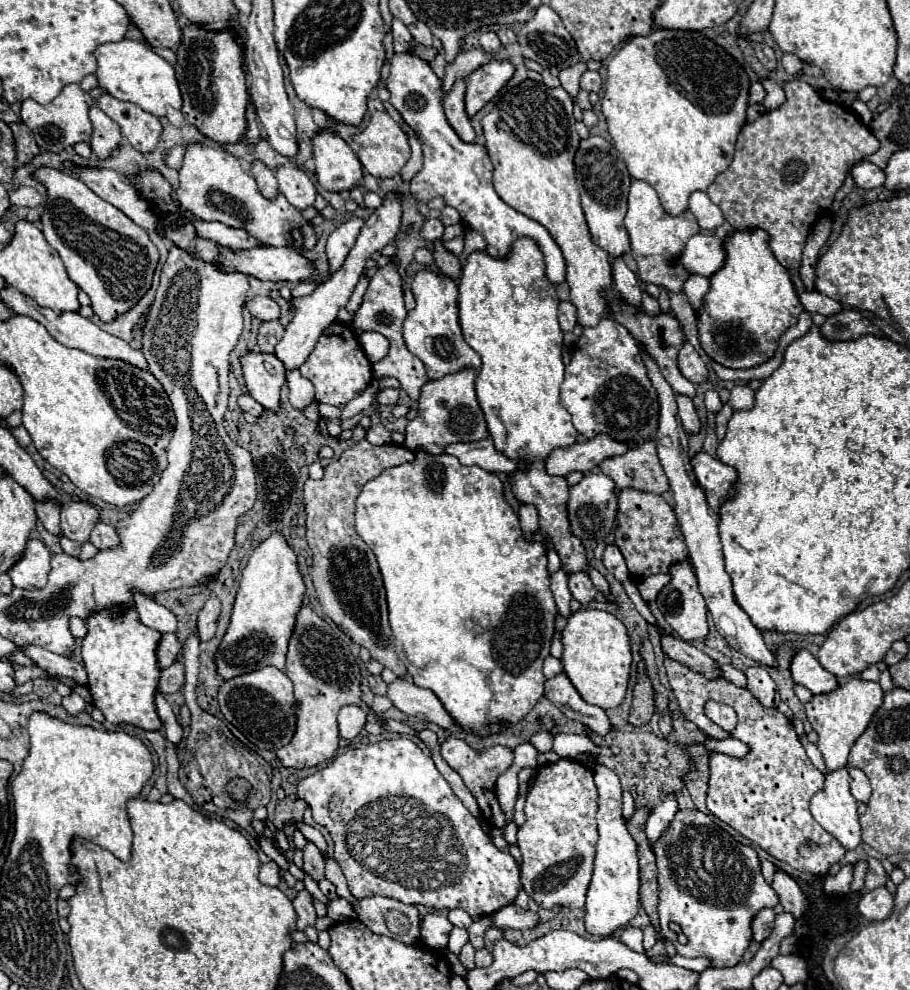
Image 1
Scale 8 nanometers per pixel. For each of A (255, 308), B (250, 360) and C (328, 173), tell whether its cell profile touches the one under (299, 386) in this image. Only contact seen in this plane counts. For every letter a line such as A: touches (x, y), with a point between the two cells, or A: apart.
A: apart
B: touches (285, 379)
C: apart

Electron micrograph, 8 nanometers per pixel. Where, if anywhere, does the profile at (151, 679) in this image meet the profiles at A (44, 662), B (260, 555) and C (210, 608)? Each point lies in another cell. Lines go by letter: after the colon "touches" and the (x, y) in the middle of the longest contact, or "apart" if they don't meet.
A: touches (86, 673)
B: apart
C: apart

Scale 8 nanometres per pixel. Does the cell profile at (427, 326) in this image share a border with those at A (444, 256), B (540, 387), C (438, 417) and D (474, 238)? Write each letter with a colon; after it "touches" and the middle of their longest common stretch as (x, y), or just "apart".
A: touches (447, 276)
B: touches (461, 328)
C: touches (453, 373)
D: apart

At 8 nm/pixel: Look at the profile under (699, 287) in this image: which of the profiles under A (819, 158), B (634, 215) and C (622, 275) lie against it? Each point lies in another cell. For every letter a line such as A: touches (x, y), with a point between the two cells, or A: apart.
A: apart
B: touches (685, 282)
C: apart

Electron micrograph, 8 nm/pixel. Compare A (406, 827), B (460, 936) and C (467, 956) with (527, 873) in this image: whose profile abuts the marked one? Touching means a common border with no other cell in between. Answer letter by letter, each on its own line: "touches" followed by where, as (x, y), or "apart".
A: touches (519, 875)
B: apart
C: apart

